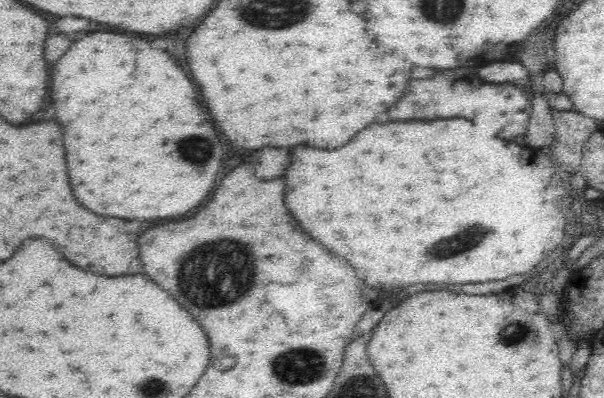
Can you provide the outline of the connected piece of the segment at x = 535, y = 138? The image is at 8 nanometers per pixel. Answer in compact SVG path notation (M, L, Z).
M535 91L531 112L528 129L523 134L525 145L530 144L534 148L548 146L554 140L555 123L549 102L546 102L542 94Z

